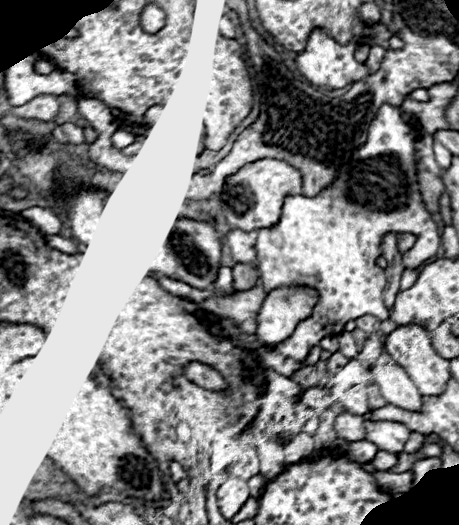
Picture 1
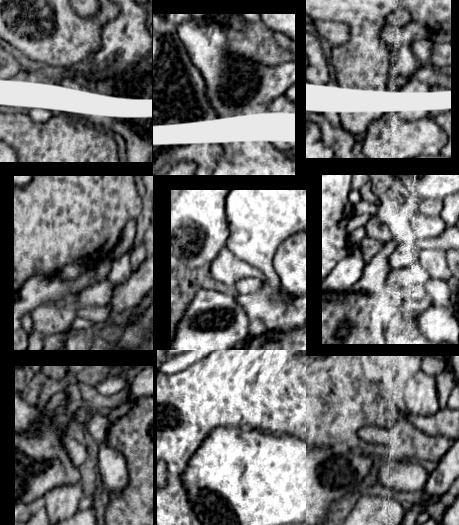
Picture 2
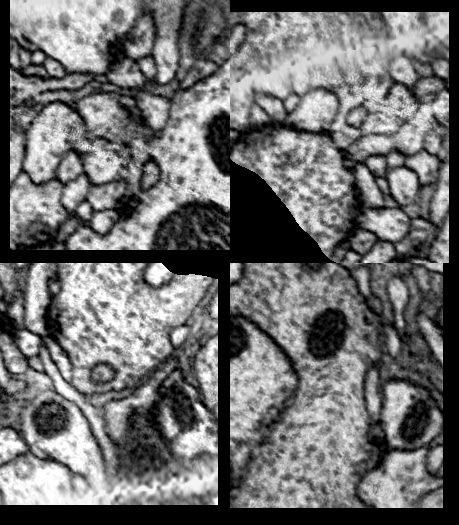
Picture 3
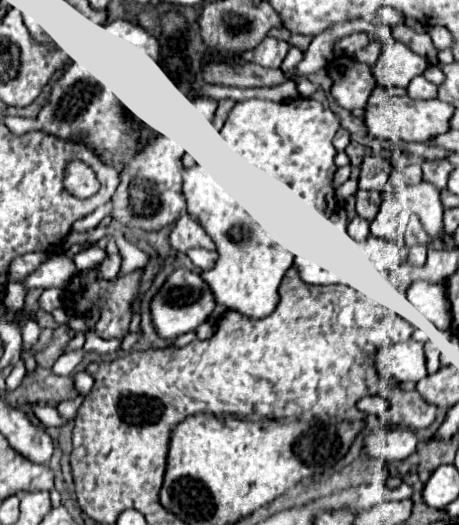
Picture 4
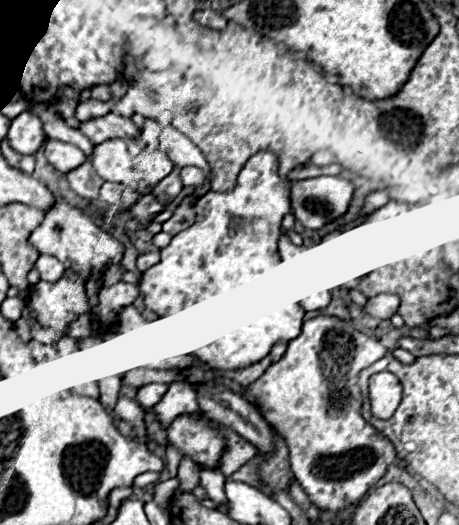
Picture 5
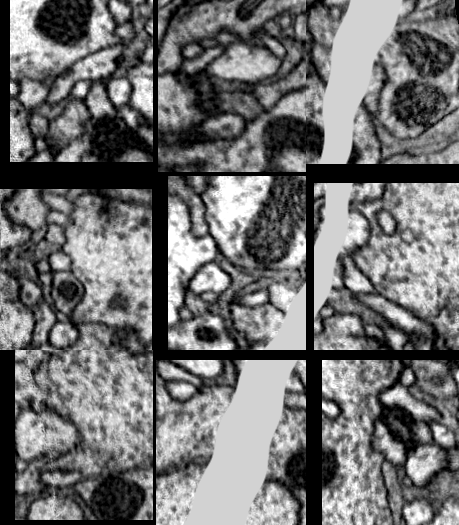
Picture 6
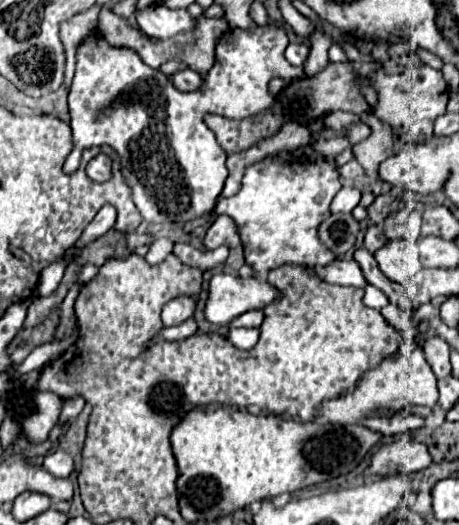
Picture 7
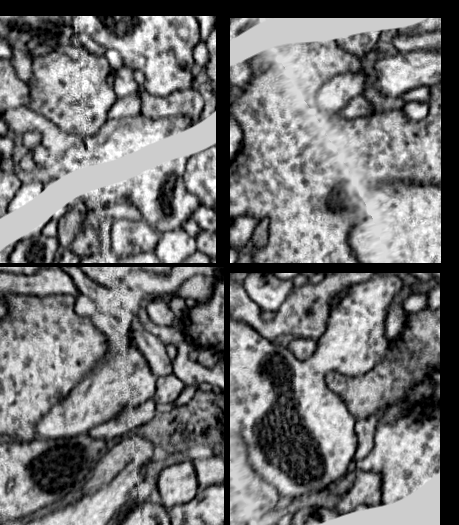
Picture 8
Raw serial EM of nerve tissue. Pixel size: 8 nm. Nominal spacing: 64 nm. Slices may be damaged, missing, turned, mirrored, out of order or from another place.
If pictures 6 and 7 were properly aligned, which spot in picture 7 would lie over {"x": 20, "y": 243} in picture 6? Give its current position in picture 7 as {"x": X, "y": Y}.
{"x": 389, "y": 178}

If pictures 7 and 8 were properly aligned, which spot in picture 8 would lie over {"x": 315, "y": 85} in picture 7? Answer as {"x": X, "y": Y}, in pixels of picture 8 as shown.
{"x": 434, "y": 332}

